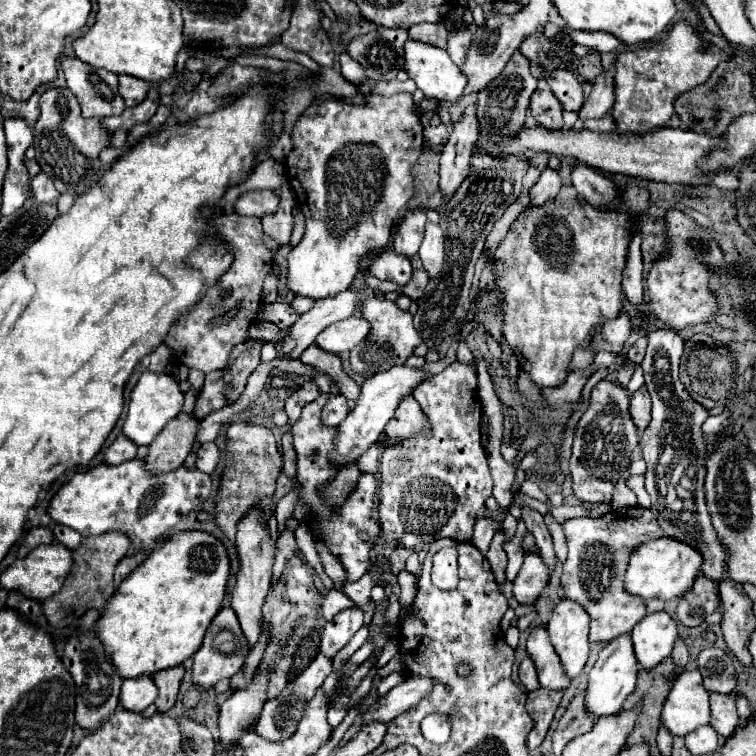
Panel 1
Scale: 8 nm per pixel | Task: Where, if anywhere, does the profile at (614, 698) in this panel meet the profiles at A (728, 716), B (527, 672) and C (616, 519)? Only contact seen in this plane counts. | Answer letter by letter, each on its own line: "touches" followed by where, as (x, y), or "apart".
A: apart
B: apart
C: touches (618, 637)

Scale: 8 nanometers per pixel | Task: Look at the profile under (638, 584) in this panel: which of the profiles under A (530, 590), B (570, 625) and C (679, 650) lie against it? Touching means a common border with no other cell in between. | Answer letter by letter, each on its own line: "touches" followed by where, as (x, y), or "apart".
A: apart
B: apart
C: apart

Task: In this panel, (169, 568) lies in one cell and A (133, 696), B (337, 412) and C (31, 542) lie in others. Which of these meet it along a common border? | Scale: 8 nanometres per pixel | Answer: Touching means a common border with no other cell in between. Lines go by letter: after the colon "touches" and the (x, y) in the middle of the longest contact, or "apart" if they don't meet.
A: touches (138, 675)
B: apart
C: apart

